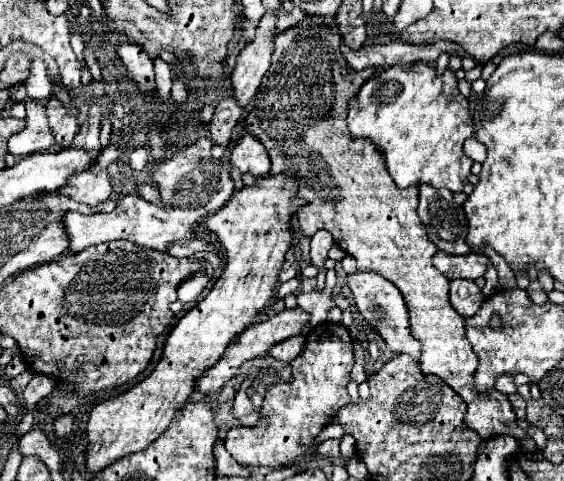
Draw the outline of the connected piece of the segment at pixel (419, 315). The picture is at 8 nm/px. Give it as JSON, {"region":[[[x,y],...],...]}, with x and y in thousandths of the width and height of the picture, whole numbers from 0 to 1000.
{"region":[[[551,33],[544,46],[534,46],[530,54],[523,54],[523,58],[516,58],[516,62],[498,67],[498,71],[488,75],[488,104],[484,104],[484,121],[480,121],[480,141],[477,141],[473,154],[466,158],[470,170],[463,175],[463,183],[459,183],[452,208],[449,208],[449,225],[452,225],[452,233],[441,233],[441,237],[434,241],[434,249],[431,249],[431,266],[434,266],[441,279],[449,279],[449,283],[473,308],[477,328],[480,328],[480,358],[477,358],[477,362],[509,362],[509,366],[516,366],[516,370],[527,374],[527,383],[530,383],[530,399],[527,399],[527,403],[530,403],[530,412],[537,412],[537,416],[544,420],[541,428],[534,428],[534,432],[527,437],[527,453],[530,453],[530,470],[534,470],[534,478],[537,478],[544,491],[555,491],[555,486],[559,486],[562,478],[569,478],[569,474],[573,474],[573,478],[583,478],[583,482],[590,486],[594,507],[598,507],[608,524],[622,528],[622,532],[633,541],[633,557],[637,557],[637,561],[647,561],[647,565],[668,565],[668,570],[676,570],[679,578],[686,578],[690,586],[697,586],[697,590],[711,603],[711,611],[715,611],[715,620],[718,620],[718,632],[722,632],[722,644],[725,644],[729,694],[750,715],[750,728],[746,728],[746,773],[750,773],[750,778],[771,778],[771,782],[778,782],[789,798],[796,798],[796,802],[800,802],[800,807],[803,807],[803,811],[828,836],[828,848],[832,848],[832,857],[828,857],[828,865],[824,865],[828,886],[832,886],[835,894],[842,894],[856,915],[871,911],[874,902],[902,902],[902,906],[913,906],[917,919],[924,923],[924,936],[927,936],[931,944],[949,940],[949,936],[952,936],[952,931],[949,931],[949,919],[945,919],[941,911],[934,911],[931,894],[924,894],[924,890],[917,886],[917,877],[913,877],[917,869],[913,869],[913,861],[910,861],[910,848],[906,848],[899,823],[881,813],[878,807],[872,807],[867,815],[849,819],[849,815],[842,811],[842,802],[839,802],[839,773],[846,769],[846,744],[842,744],[842,732],[839,732],[839,723],[835,723],[835,715],[828,711],[828,699],[824,699],[824,661],[821,661],[814,649],[807,649],[803,636],[796,632],[796,620],[793,620],[793,607],[796,607],[796,582],[793,582],[793,578],[789,578],[789,574],[764,549],[764,536],[768,536],[768,528],[775,524],[775,516],[771,516],[771,507],[757,495],[757,482],[754,482],[754,474],[750,474],[750,466],[746,466],[746,457],[743,457],[743,449],[739,449],[739,403],[743,403],[743,395],[739,395],[739,391],[718,391],[718,395],[704,391],[704,387],[697,383],[693,366],[690,366],[686,353],[683,353],[683,333],[679,333],[679,324],[672,320],[672,312],[665,312],[665,304],[661,304],[658,295],[651,295],[651,291],[626,295],[622,283],[619,283],[619,266],[615,266],[615,254],[612,254],[612,245],[615,245],[615,220],[619,220],[619,204],[633,195],[633,187],[640,183],[640,175],[644,175],[651,162],[658,162],[658,154],[661,154],[665,146],[661,146],[661,141],[651,141],[651,146],[644,146],[644,150],[626,146],[626,141],[612,129],[612,121],[608,121],[608,112],[605,112],[605,104],[601,104],[601,87],[605,87],[601,62],[598,62],[598,58],[580,62],[580,50],[590,50],[590,46],[580,46],[580,42],[562,37],[562,33]]]}

